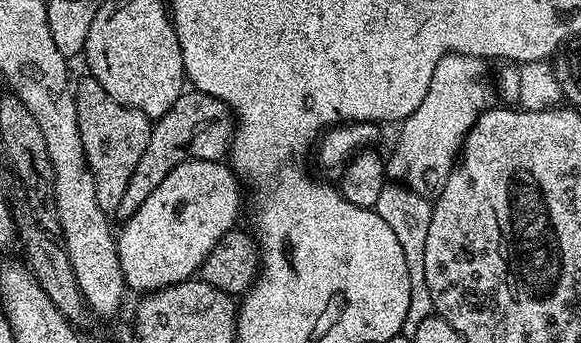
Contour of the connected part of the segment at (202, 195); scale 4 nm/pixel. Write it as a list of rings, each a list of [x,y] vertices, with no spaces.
[[[182,161],[180,167],[168,171],[168,179],[164,179],[164,183],[160,183],[160,187],[156,187],[156,191],[152,191],[152,195],[148,195],[148,199],[144,199],[144,203],[140,203],[140,207],[131,217],[125,218],[123,225],[126,226],[122,230],[120,228],[117,230],[118,259],[126,280],[127,290],[134,292],[135,289],[138,295],[145,295],[154,293],[157,289],[166,289],[170,285],[175,285],[181,281],[191,280],[201,270],[204,259],[210,254],[212,247],[216,247],[216,243],[220,243],[220,239],[229,229],[233,229],[239,224],[238,212],[242,209],[242,193],[238,188],[240,188],[240,182],[234,176],[233,169],[230,168],[229,164],[222,161]]]

